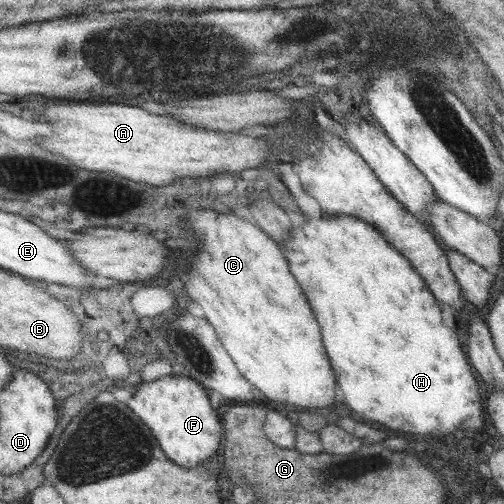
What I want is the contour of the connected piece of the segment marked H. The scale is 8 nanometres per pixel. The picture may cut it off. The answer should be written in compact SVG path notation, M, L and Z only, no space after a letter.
M332 214L320 217L320 220L306 220L299 227L293 227L287 240L283 240L282 249L285 250L286 260L290 265L291 273L302 287L308 297L311 309L320 325L324 346L332 368L336 372L337 386L340 397L346 401L352 412L360 414L361 420L379 422L384 428L392 428L394 434L434 434L453 435L460 430L482 430L486 426L486 411L484 402L484 384L479 376L474 373L474 367L469 363L466 352L462 350L462 342L456 335L456 330L444 325L442 311L436 303L437 298L427 287L426 281L418 274L418 271L410 262L402 256L398 250L390 246L389 242L375 229L375 226L364 222L360 218L346 216L344 214Z

